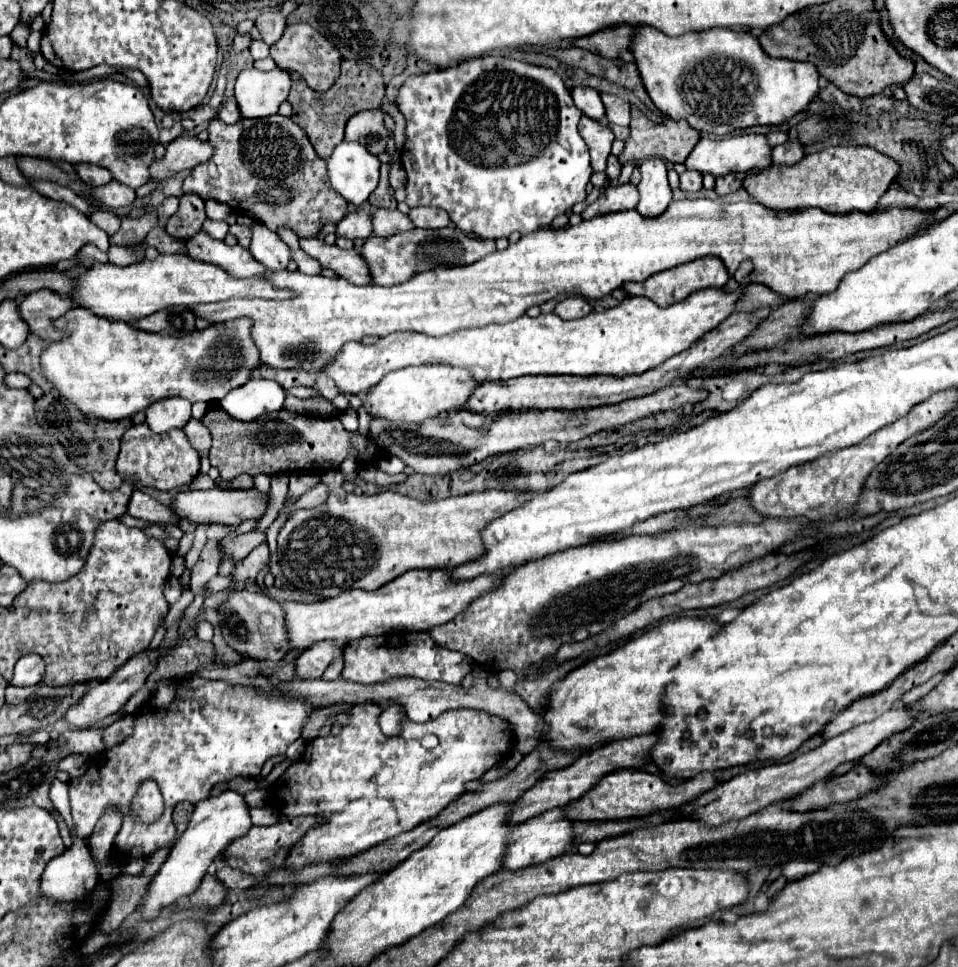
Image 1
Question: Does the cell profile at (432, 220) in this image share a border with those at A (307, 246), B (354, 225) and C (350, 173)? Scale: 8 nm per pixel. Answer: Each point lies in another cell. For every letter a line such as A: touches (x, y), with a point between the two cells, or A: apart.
A: apart
B: apart
C: apart

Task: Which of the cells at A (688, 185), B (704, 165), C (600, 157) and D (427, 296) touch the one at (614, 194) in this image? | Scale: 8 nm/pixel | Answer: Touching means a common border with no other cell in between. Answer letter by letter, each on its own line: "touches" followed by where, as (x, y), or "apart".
A: apart
B: apart
C: apart
D: touches (609, 213)

